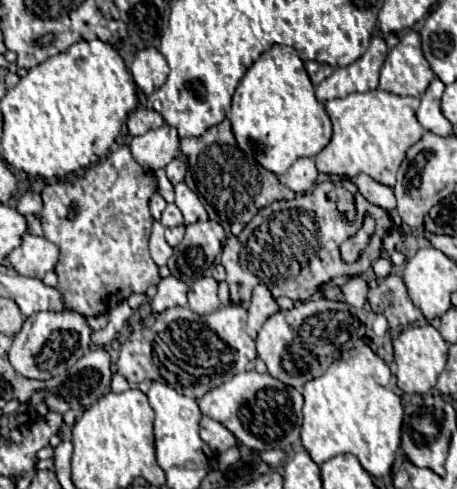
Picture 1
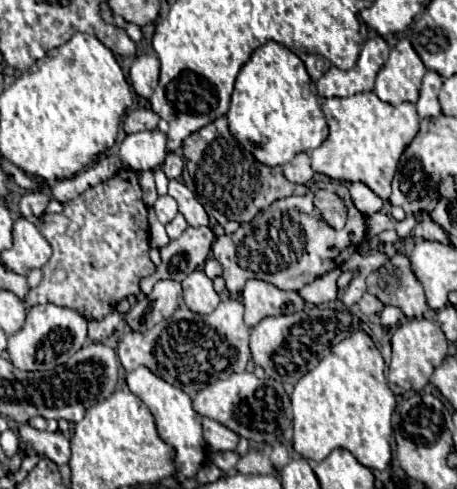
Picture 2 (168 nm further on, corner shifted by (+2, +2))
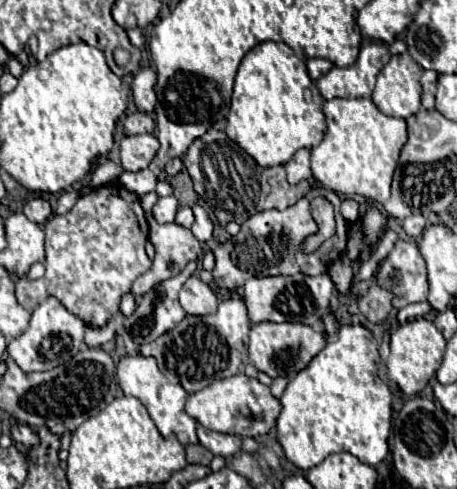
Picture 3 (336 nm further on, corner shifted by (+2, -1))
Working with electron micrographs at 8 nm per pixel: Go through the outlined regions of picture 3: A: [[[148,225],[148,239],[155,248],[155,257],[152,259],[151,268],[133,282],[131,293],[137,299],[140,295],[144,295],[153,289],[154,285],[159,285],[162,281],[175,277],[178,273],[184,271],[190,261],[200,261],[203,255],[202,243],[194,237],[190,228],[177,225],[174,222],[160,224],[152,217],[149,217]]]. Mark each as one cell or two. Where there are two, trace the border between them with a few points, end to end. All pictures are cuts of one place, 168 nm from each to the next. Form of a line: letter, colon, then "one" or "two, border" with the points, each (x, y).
A: one

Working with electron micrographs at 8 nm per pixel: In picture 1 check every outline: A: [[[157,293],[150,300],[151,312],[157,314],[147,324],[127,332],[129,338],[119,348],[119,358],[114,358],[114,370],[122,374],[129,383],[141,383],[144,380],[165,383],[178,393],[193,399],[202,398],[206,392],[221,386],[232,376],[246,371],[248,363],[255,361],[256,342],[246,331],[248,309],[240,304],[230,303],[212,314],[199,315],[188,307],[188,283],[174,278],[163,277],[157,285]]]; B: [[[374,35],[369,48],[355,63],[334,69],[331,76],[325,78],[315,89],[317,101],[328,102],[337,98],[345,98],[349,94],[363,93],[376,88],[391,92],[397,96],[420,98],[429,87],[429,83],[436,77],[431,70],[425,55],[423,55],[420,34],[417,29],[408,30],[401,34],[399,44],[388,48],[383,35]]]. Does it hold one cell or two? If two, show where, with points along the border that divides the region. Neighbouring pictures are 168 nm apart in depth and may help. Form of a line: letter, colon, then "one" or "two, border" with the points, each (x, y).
A: two, border (187, 307), (180, 305), (168, 307), (157, 314)
B: two, border (389, 48), (386, 58), (380, 67), (378, 86)

